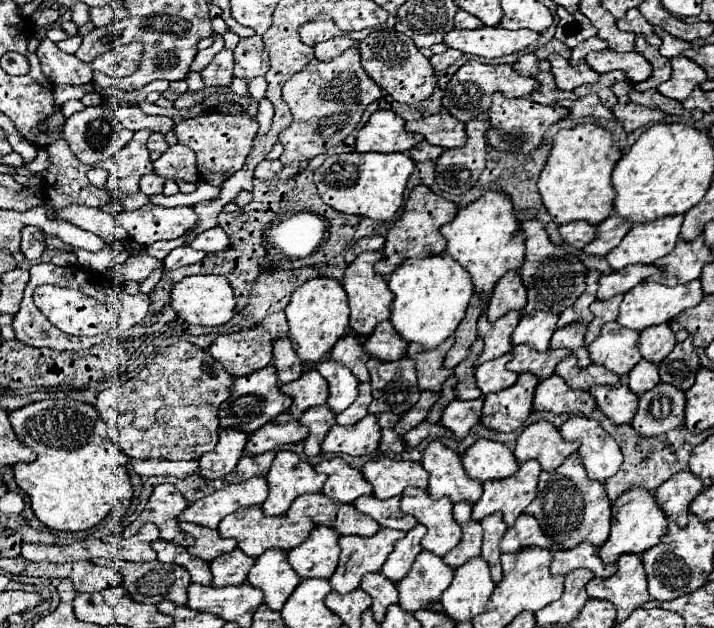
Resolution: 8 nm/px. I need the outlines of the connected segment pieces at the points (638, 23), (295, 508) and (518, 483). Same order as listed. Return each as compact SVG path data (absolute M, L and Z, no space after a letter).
M628 9L624 17L616 19L616 27L618 27L620 31L630 31L630 33L640 33L640 35L644 35L644 37L646 37L646 43L650 43L650 45L654 45L654 47L660 47L660 43L662 43L662 39L660 39L658 35L654 35L652 25L646 23L646 19L640 15L638 9Z
M304 493L300 495L288 509L286 517L290 521L298 521L300 517L310 517L314 525L326 525L338 531L340 535L376 535L380 525L356 511L350 503L336 503L334 499L326 499L324 493Z
M530 459L528 463L520 465L520 469L512 477L492 479L492 481L484 483L484 493L474 505L472 519L480 521L486 515L502 511L504 523L512 525L518 519L518 515L536 497L540 473L542 473L540 463Z

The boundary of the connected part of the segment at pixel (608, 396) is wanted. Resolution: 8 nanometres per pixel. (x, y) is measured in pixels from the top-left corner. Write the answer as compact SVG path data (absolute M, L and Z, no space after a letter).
M624 383L620 385L600 385L590 389L592 397L598 403L598 409L610 417L614 423L630 423L638 409L638 395L630 391Z

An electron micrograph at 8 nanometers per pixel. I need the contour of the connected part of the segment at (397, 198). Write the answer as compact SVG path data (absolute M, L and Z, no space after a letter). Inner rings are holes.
M342 153L342 155L330 155L316 171L314 171L314 185L318 187L320 199L330 205L332 209L340 213L350 215L364 215L370 219L388 221L396 215L404 201L404 189L408 183L410 173L414 171L414 161L408 157L408 153Z

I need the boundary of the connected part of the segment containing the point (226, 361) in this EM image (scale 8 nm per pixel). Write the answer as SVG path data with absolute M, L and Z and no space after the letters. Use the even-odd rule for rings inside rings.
M262 327L242 329L232 335L218 335L210 353L234 377L250 375L272 361L272 337Z

